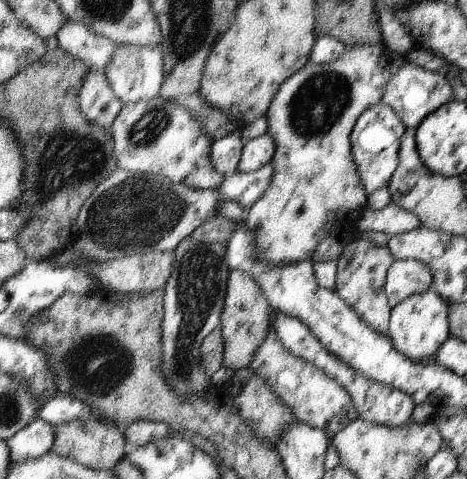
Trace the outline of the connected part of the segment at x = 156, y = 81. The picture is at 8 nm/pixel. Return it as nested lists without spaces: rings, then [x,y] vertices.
[[[122,45],[106,72],[109,83],[123,103],[150,101],[158,97],[163,83],[163,53],[161,47]]]

